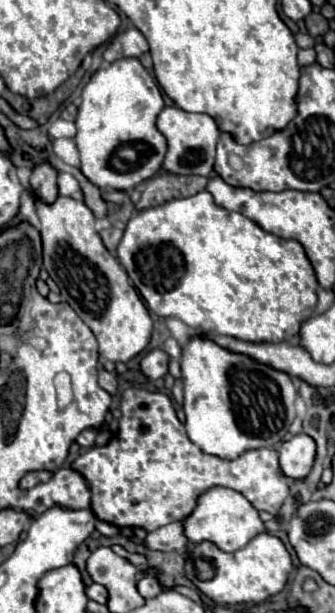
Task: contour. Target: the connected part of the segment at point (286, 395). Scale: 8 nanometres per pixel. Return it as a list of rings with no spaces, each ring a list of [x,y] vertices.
[[[200,335],[190,337],[186,347],[182,347],[180,365],[184,383],[184,425],[190,441],[200,447],[202,453],[234,461],[250,449],[276,449],[288,439],[288,429],[296,417],[296,389],[286,373],[262,367],[246,355],[230,353]]]

